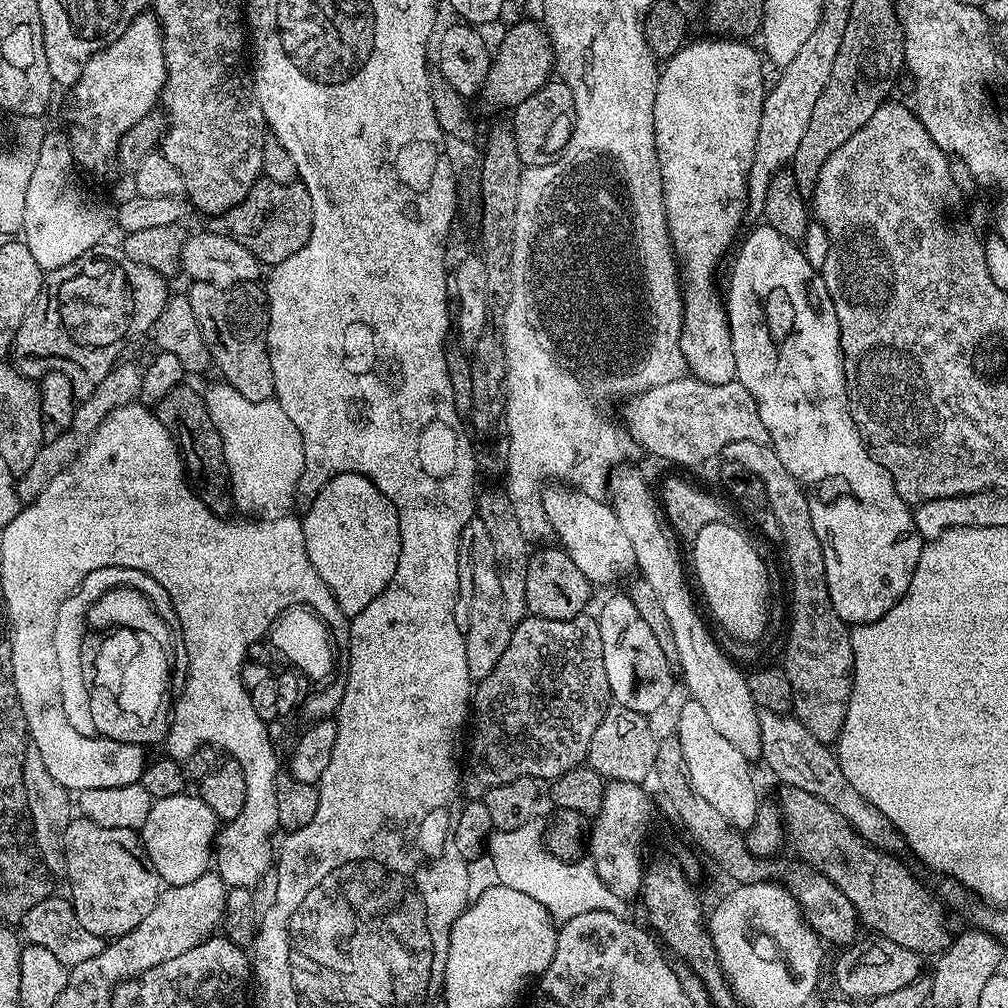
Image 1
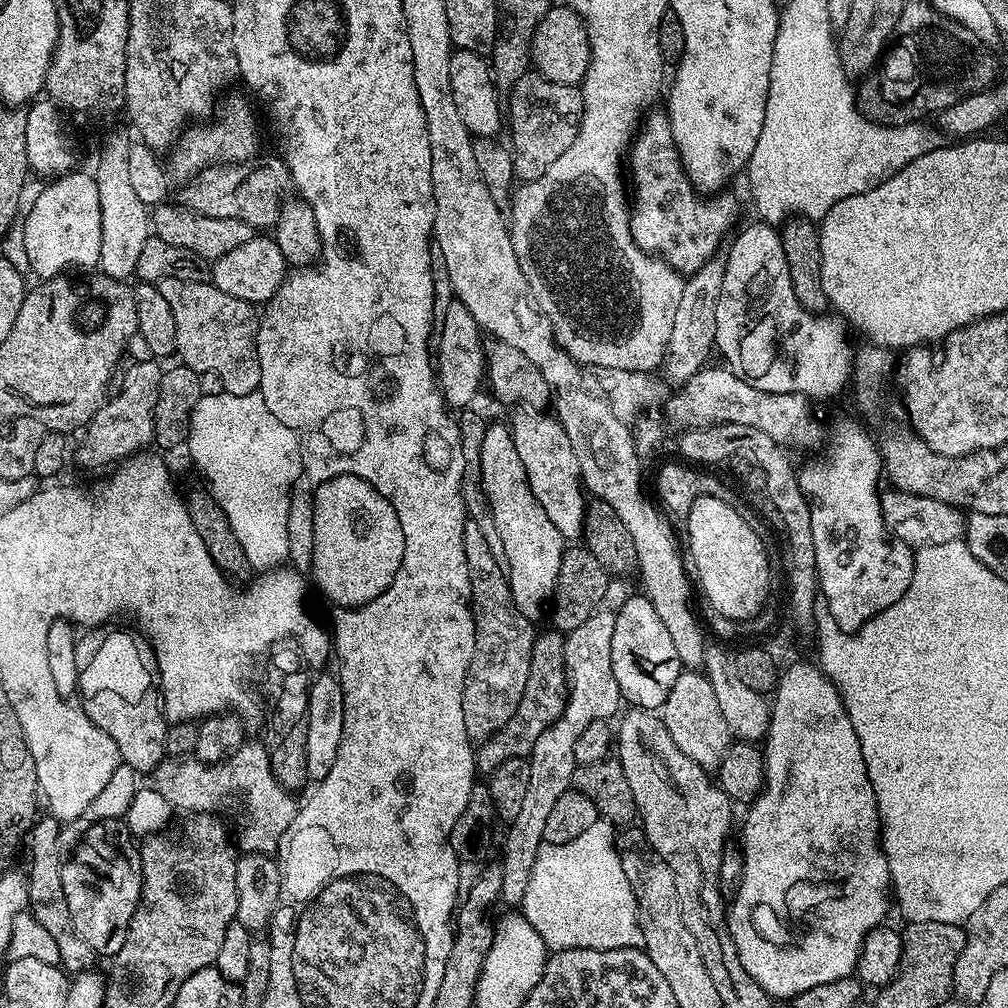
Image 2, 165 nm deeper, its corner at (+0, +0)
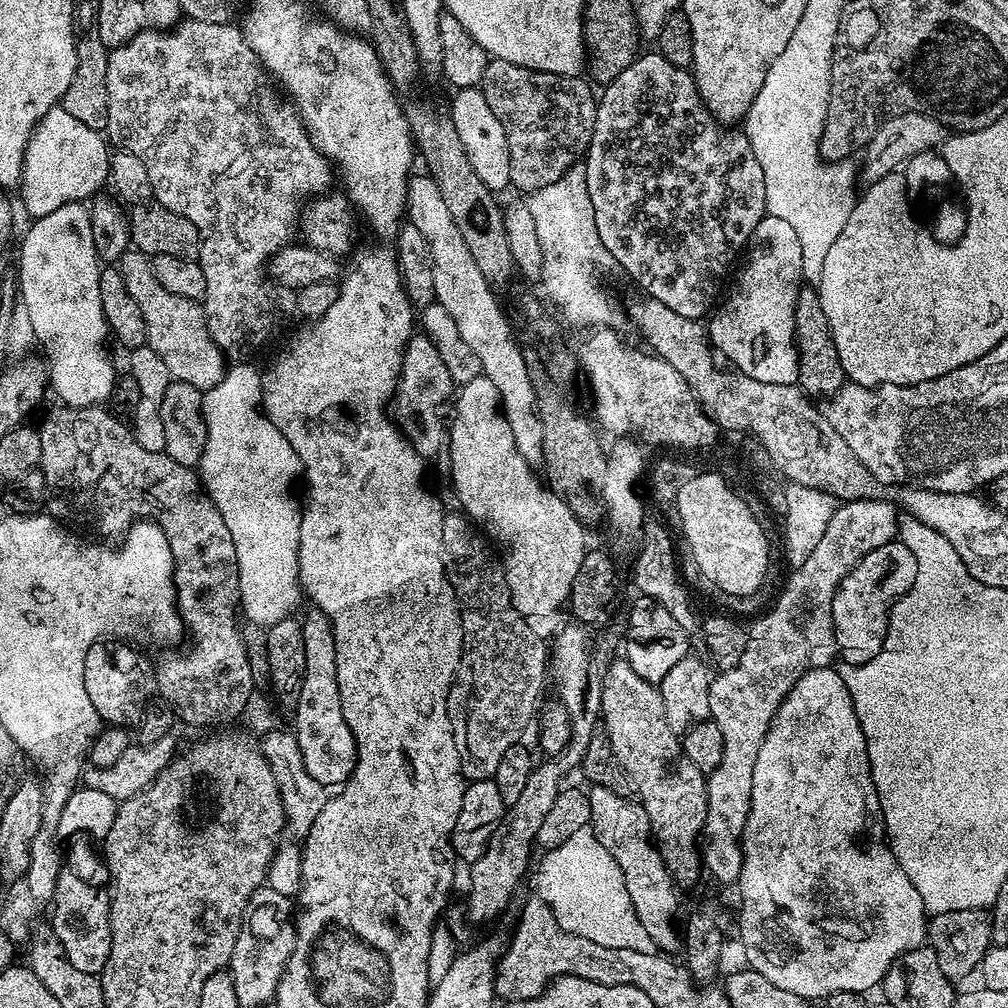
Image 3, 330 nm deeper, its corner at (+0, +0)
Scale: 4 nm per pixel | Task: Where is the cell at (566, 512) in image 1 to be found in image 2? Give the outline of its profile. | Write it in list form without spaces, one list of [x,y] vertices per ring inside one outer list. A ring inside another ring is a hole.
[[[547,411],[513,412],[516,413],[510,419],[512,441],[518,450],[518,458],[522,458],[522,466],[526,470],[534,498],[542,502],[542,510],[546,510],[550,522],[554,522],[558,534],[562,534],[565,541],[579,541],[584,531],[586,489],[580,478],[578,458],[574,458],[574,446],[570,446],[570,438],[566,438],[566,430],[555,415]]]

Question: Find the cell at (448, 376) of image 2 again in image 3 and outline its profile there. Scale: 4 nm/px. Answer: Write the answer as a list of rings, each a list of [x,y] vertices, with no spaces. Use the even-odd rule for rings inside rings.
[[[424,334],[413,335],[408,341],[408,347],[404,350],[400,381],[396,383],[394,420],[404,435],[411,440],[412,447],[425,458],[439,457],[445,447],[446,420],[445,417],[444,420],[440,417],[440,407],[444,403],[445,405],[449,403],[453,392],[454,383],[451,374],[442,362],[442,355],[435,348],[434,342]]]

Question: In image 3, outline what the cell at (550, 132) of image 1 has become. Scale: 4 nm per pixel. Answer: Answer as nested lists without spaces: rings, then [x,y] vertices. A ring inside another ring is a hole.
[[[489,59],[478,90],[486,98],[486,106],[502,122],[502,130],[506,130],[511,187],[524,192],[520,194],[531,194],[558,182],[564,171],[587,153],[594,134],[598,99],[591,87],[583,75],[559,76]]]

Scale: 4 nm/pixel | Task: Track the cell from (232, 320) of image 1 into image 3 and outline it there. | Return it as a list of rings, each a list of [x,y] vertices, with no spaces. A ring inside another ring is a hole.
[[[127,250],[121,254],[118,267],[126,290],[130,290],[130,298],[134,298],[134,302],[138,302],[138,310],[142,310],[147,347],[152,348],[162,362],[166,362],[169,377],[190,382],[201,390],[218,386],[226,371],[226,356],[210,338],[203,307],[190,298],[178,298],[178,294],[170,294],[170,290],[162,287],[162,282],[154,278],[149,257],[143,252]]]

